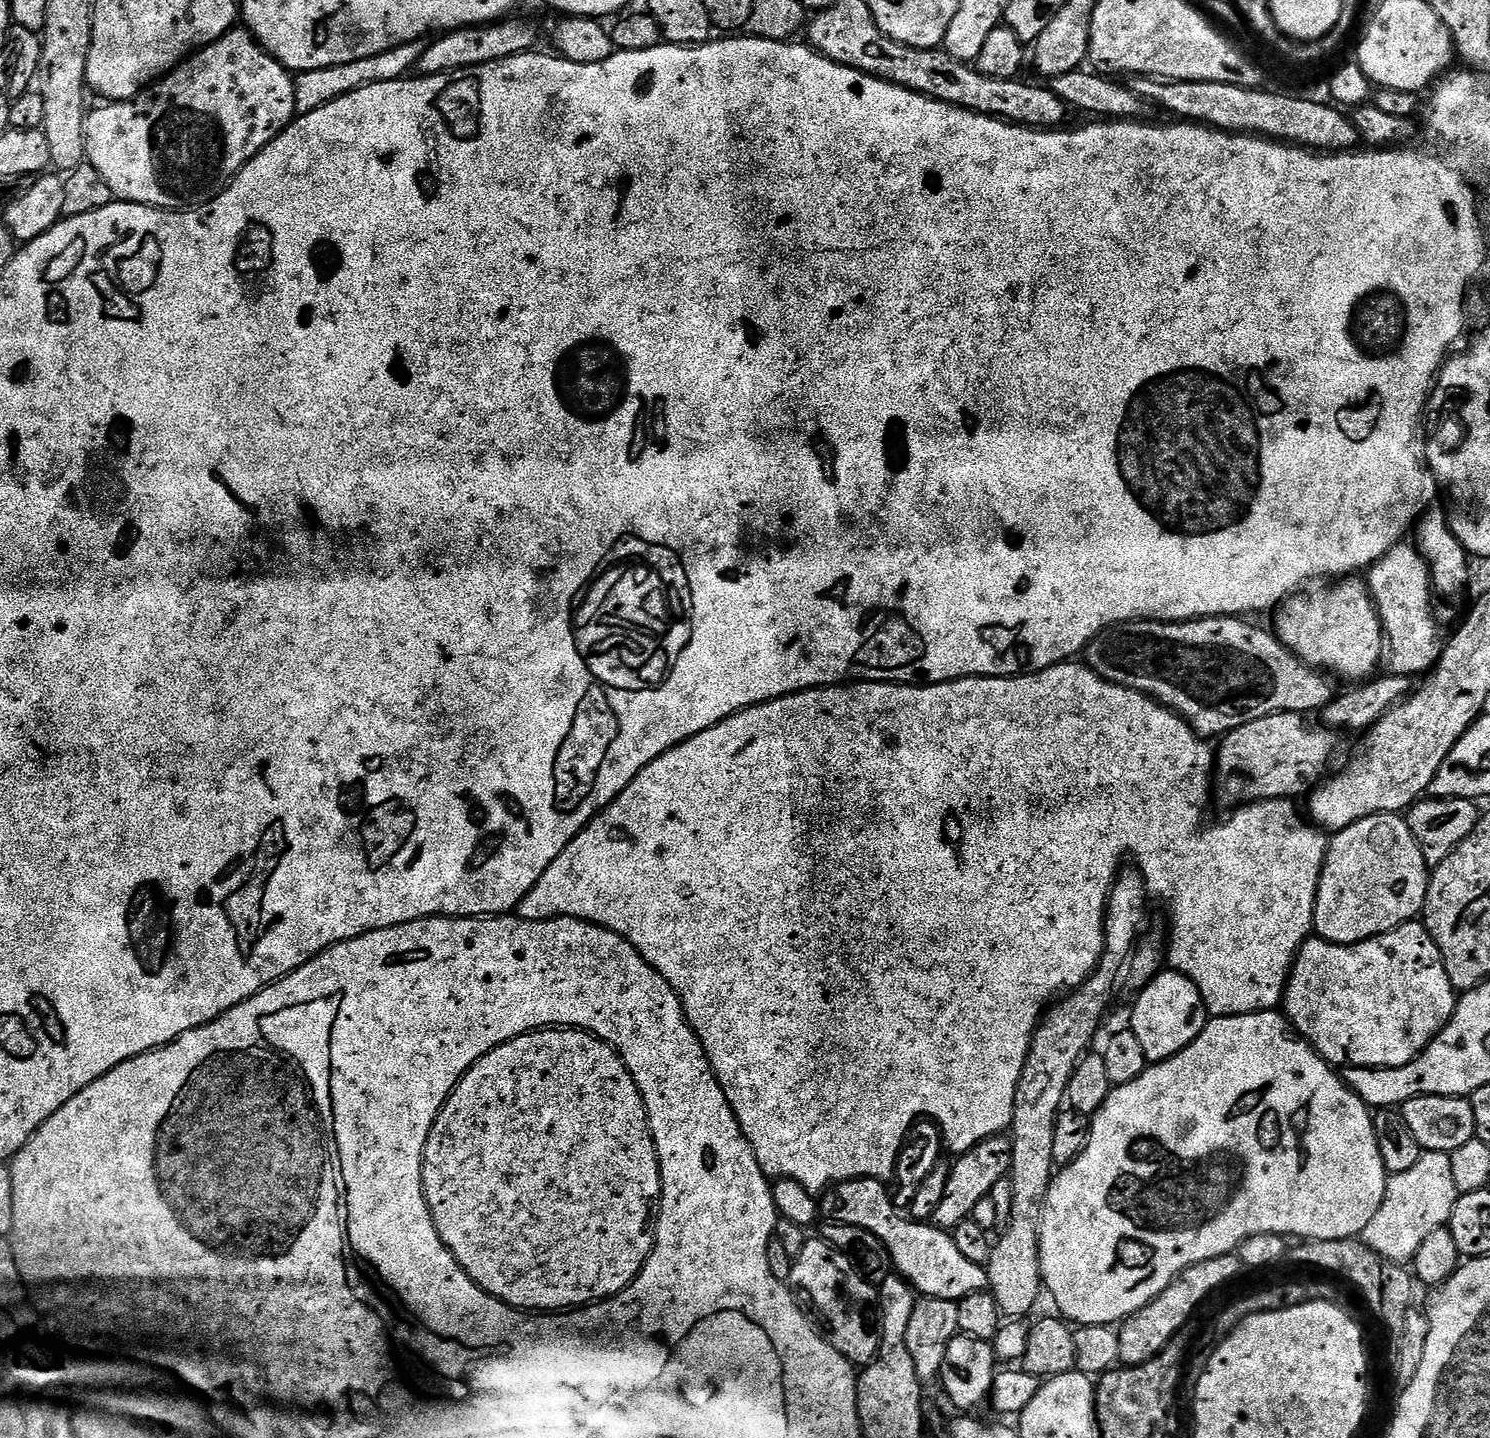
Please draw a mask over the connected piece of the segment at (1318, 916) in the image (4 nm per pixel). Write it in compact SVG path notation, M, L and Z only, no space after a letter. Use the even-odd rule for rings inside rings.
M1383 812L1362 818L1350 826L1346 826L1342 831L1335 833L1328 844L1328 853L1324 859L1324 869L1318 882L1318 894L1316 895L1316 905L1314 906L1314 922L1312 923L1315 935L1326 942L1335 944L1357 944L1363 940L1374 938L1378 934L1386 934L1403 924L1413 923L1423 913L1426 902L1426 890L1430 879L1430 866L1424 860L1422 850L1410 830L1407 819L1403 815L1394 812Z

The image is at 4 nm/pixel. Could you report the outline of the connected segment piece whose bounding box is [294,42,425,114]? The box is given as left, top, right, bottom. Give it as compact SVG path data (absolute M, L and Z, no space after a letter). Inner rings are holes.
M420 42L399 44L394 50L362 58L358 62L346 62L342 66L326 66L322 70L299 73L294 79L294 102L297 113L313 112L354 90L374 82L390 82L407 77L415 69L418 58L422 58L425 45Z

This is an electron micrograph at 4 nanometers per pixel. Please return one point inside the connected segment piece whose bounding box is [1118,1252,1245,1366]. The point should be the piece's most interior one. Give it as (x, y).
(1143, 1336)

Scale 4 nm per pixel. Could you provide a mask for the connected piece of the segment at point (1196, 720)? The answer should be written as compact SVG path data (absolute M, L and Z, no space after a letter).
M1203 616L1201 620L1182 620L1179 622L1165 622L1162 620L1129 620L1128 623L1113 626L1106 632L1101 632L1099 636L1093 638L1092 643L1086 649L1086 663L1093 668L1103 680L1109 680L1115 684L1121 684L1127 688L1138 690L1142 694L1159 700L1166 708L1177 712L1191 724L1197 736L1201 738L1223 737L1224 733L1234 730L1238 726L1246 726L1246 722L1254 722L1254 718L1266 718L1275 712L1298 712L1301 714L1314 714L1330 703L1334 695L1334 689L1327 675L1321 674L1317 669L1311 668L1308 664L1303 664L1296 655L1284 645L1271 631L1259 628L1256 624L1251 624L1251 619L1238 616Z

